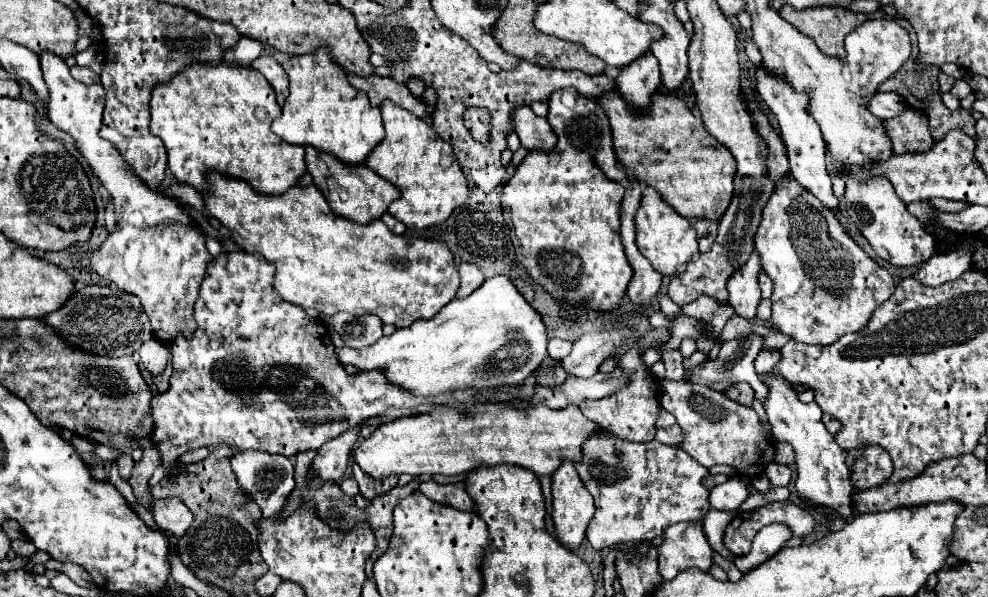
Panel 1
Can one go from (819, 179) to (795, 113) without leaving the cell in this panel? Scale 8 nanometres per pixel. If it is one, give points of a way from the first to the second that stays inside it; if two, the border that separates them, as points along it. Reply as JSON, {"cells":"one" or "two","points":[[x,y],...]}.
{"cells":"one","points":[[815,170]]}

